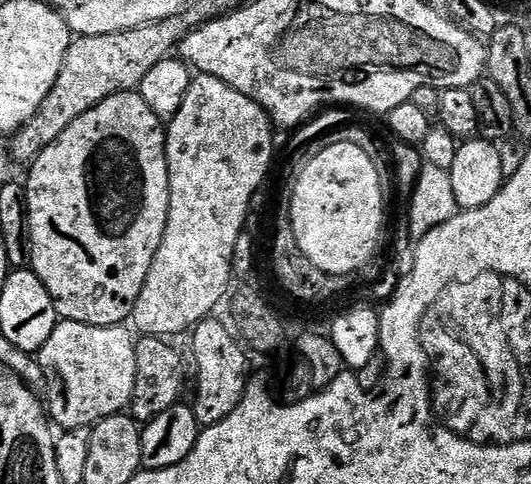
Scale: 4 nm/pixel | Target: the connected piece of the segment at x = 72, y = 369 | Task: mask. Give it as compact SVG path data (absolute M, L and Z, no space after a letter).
M64 319L56 324L52 337L36 352L46 383L48 415L55 424L59 423L59 428L91 428L104 417L129 408L132 385L136 385L136 339L126 329L122 325L97 327Z

